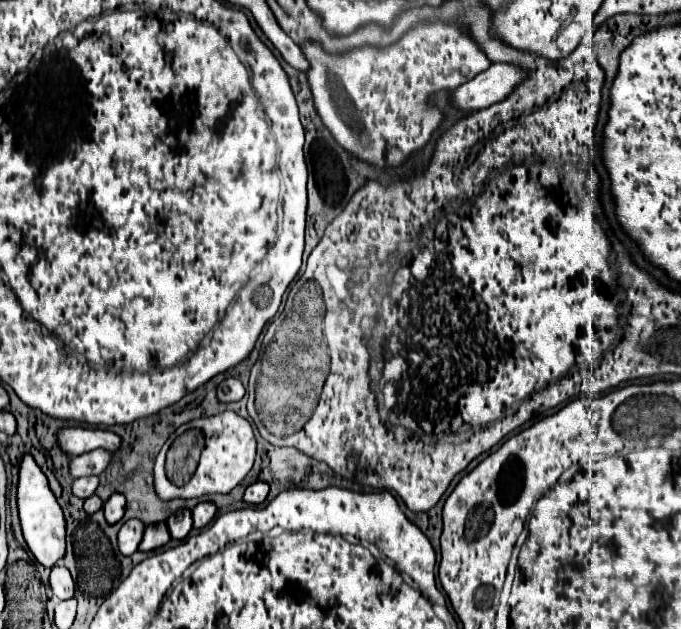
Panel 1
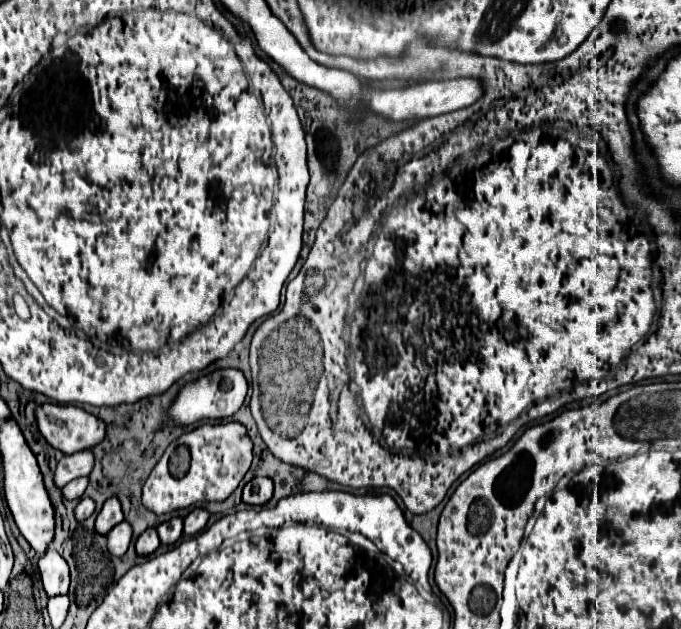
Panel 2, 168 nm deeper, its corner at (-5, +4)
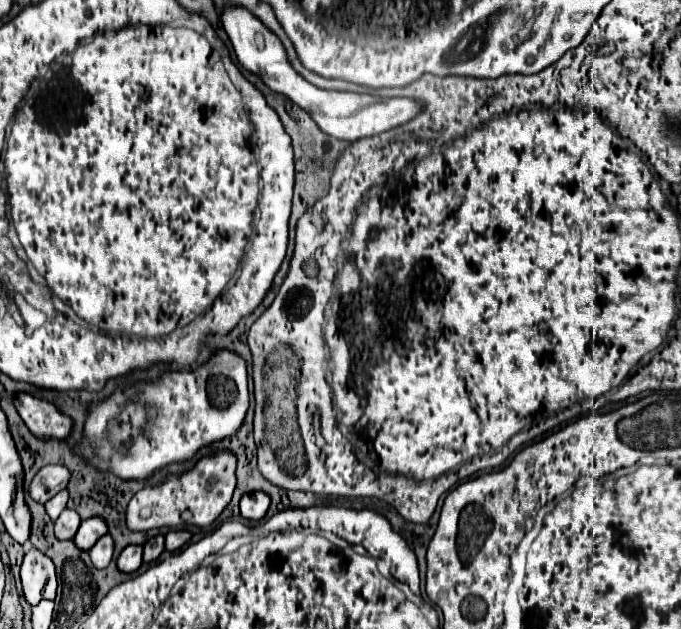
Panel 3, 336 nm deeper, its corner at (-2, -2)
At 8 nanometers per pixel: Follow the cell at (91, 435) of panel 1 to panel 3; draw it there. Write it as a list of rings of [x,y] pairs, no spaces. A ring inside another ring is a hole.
[[[18,392],[14,396],[14,406],[24,424],[32,430],[32,434],[40,438],[66,438],[72,430],[72,420],[60,414],[56,406],[26,392]]]

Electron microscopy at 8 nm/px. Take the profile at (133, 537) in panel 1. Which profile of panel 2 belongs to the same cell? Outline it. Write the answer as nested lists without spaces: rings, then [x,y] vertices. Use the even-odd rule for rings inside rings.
[[[127,522],[117,524],[109,532],[109,552],[113,556],[123,556],[131,544],[131,538],[133,538],[133,528],[129,528]]]

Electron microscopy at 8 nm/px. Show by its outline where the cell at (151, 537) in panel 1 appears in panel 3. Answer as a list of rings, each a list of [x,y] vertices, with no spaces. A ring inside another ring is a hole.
[[[126,546],[116,560],[120,572],[134,572],[142,564],[142,546]]]

